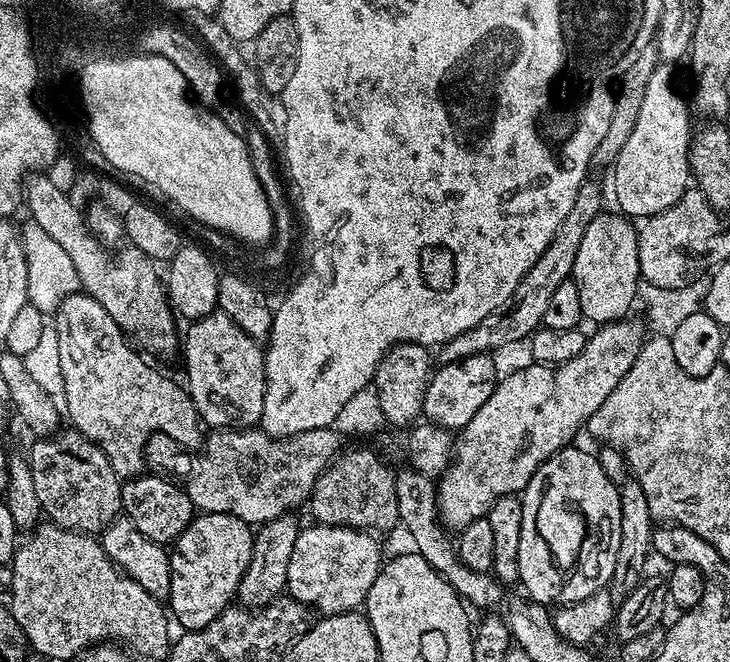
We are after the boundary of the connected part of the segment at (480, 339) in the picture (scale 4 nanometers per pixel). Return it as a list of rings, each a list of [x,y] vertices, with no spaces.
[[[586,184],[581,187],[574,200],[574,206],[566,214],[565,221],[558,226],[554,238],[550,240],[546,250],[539,256],[538,261],[534,262],[534,266],[527,271],[526,278],[520,283],[520,291],[513,304],[492,315],[487,315],[478,322],[478,326],[463,332],[458,338],[448,340],[441,347],[441,361],[448,363],[464,357],[472,357],[478,353],[495,352],[494,350],[510,346],[522,339],[525,341],[533,334],[544,321],[551,295],[558,290],[558,286],[564,280],[571,277],[575,255],[578,254],[578,248],[582,244],[582,237],[586,234],[590,222],[602,211],[603,206],[602,194],[598,189]]]

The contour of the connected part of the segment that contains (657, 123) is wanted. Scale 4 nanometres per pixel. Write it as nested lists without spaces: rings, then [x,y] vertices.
[[[660,63],[654,74],[650,74],[646,98],[642,98],[642,110],[638,110],[638,122],[634,122],[634,131],[610,168],[615,207],[629,218],[647,218],[674,206],[690,186],[688,145],[694,128],[688,125],[689,101],[687,104],[680,97],[672,81],[672,71],[669,65]]]

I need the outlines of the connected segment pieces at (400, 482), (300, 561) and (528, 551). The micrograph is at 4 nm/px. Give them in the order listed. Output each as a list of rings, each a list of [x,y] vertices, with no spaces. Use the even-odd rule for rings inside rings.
[[[404,466],[404,469],[396,472],[398,514],[402,528],[412,535],[411,547],[419,552],[422,558],[426,558],[426,562],[430,562],[432,569],[439,576],[444,577],[444,581],[457,592],[460,599],[471,605],[473,609],[474,607],[488,608],[484,610],[495,609],[492,607],[504,596],[504,588],[500,585],[503,583],[495,575],[470,570],[470,566],[466,566],[459,560],[453,537],[448,537],[451,535],[440,522],[437,491],[438,484],[433,477],[416,472],[410,466]]]
[[[313,523],[311,527],[301,527],[298,538],[294,542],[294,554],[290,554],[287,595],[324,616],[337,616],[339,612],[357,611],[363,605],[366,594],[370,594],[370,586],[374,586],[374,578],[378,578],[382,567],[380,544],[375,540],[377,537],[371,531],[359,528],[343,528],[318,523]]]
[[[577,446],[555,452],[530,478],[522,493],[522,534],[518,538],[516,572],[524,579],[527,599],[545,606],[577,604],[590,594],[607,589],[613,583],[612,571],[618,558],[618,542],[622,538],[622,506],[620,489],[606,478],[599,459]],[[536,560],[540,560],[540,576],[536,576]]]

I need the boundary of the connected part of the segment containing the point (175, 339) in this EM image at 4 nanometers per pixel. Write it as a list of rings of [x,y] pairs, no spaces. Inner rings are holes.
[[[46,174],[29,175],[22,189],[26,208],[28,204],[28,212],[32,215],[29,216],[31,223],[42,226],[42,230],[46,230],[46,234],[62,246],[64,255],[74,262],[74,270],[80,277],[80,288],[102,304],[127,339],[149,357],[172,356],[175,352],[177,355],[182,348],[182,336],[179,331],[176,333],[178,320],[168,302],[165,281],[161,273],[160,276],[156,273],[157,265],[131,246],[119,249],[120,264],[115,264],[108,253],[111,251],[88,229],[85,213],[72,205],[68,195],[65,189],[54,186]]]

